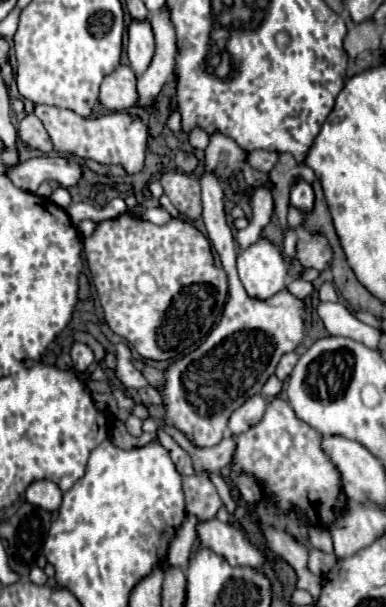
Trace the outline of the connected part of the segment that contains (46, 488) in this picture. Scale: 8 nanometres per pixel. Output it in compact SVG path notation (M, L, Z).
M36 480L26 488L26 500L36 506L44 506L44 510L48 512L54 512L60 508L62 492L50 480Z

